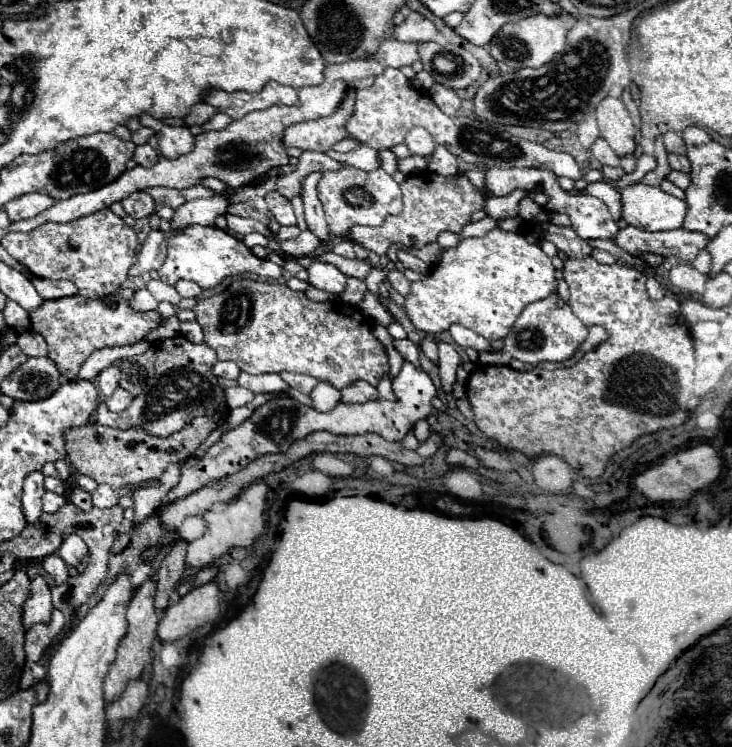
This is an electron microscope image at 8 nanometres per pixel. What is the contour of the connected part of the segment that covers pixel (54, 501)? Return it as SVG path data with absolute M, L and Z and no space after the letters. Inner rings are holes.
M46 492L44 498L42 498L42 502L44 502L44 512L48 512L48 514L58 512L66 504L64 498L58 496L58 494L54 494L54 492Z

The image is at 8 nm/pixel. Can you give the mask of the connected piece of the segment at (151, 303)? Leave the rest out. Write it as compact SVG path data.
M136 290L136 294L128 300L128 304L138 312L150 312L150 310L158 308L156 298L148 290Z

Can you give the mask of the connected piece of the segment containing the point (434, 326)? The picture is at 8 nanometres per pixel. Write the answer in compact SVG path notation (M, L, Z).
M496 227L482 237L466 238L456 248L444 250L442 260L432 268L428 278L412 282L412 294L410 298L406 296L406 314L418 330L430 334L446 332L452 324L460 324L488 340L498 340L510 332L524 306L556 294L556 286L556 268L539 245L528 242L520 232L506 232Z

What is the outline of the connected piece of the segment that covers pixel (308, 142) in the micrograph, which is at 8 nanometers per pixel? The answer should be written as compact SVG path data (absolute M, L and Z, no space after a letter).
M348 90L348 96L344 98L344 102L340 104L340 108L334 114L288 126L284 130L282 144L286 148L296 146L302 152L304 150L326 152L336 142L340 142L348 136L344 126L346 126L346 120L352 116L352 112L354 112L354 90Z

